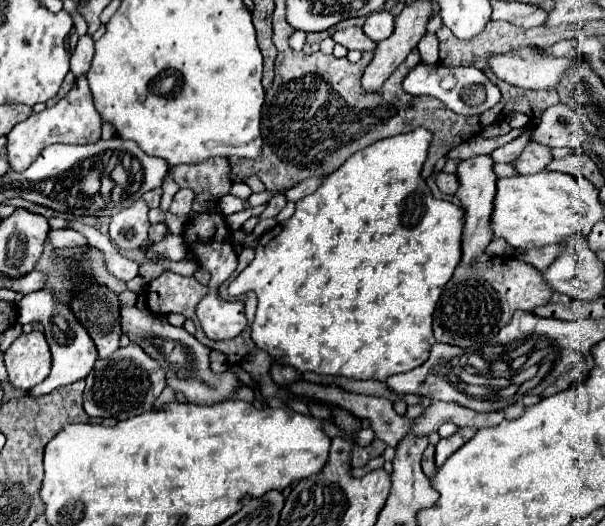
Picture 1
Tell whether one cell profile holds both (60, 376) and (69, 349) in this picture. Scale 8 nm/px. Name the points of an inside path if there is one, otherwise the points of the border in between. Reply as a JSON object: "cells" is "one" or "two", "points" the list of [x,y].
{"cells":"one","points":[[65,363]]}

